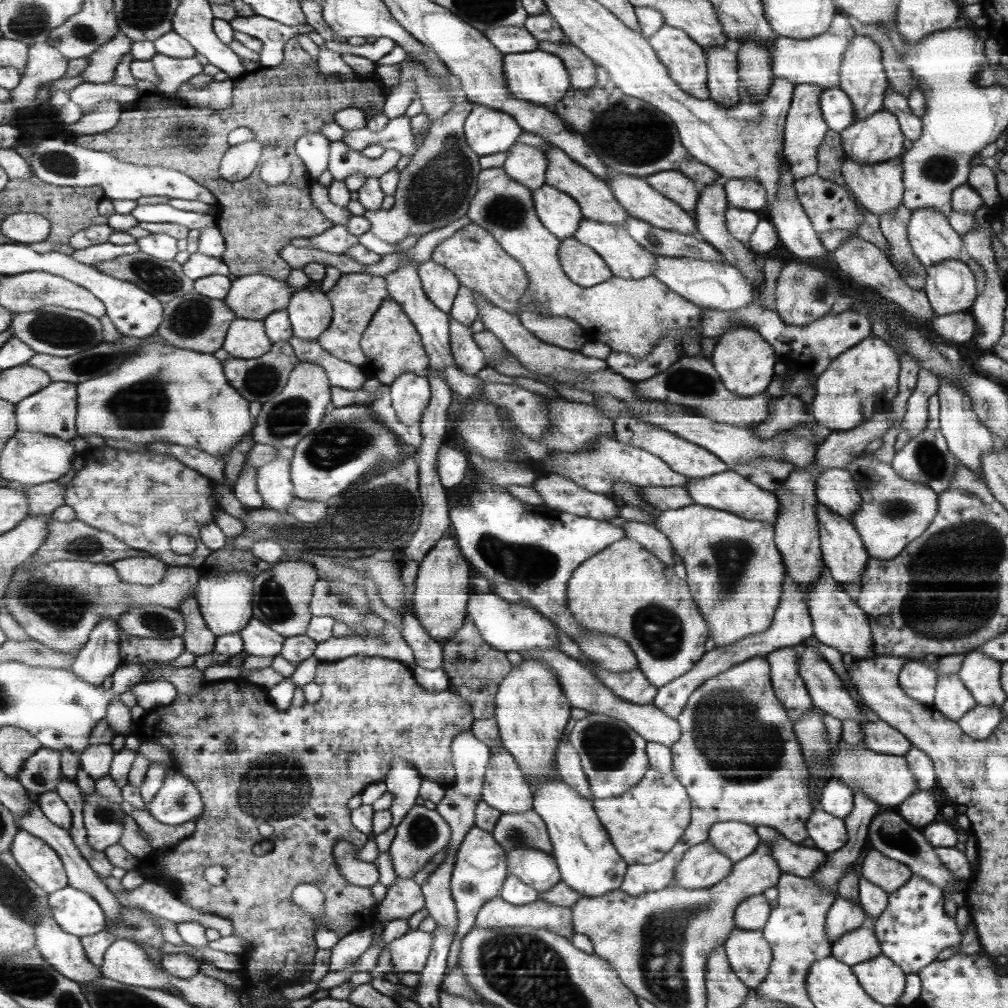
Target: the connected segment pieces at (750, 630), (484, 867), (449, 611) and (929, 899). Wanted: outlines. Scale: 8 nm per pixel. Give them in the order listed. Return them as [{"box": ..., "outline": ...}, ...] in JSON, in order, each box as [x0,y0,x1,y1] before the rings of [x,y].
[{"box":[654,503,786,647],"outline":[[[692,503],[676,510],[661,511],[654,526],[672,543],[672,549],[686,568],[697,607],[701,609],[716,647],[728,647],[745,636],[764,632],[773,624],[774,615],[784,594],[786,565],[776,544],[776,527],[768,520],[750,520],[737,513]]]},{"box":[451,826,509,940],"outline":[[[474,826],[457,848],[455,863],[451,874],[451,892],[457,908],[457,931],[454,938],[460,940],[475,927],[478,911],[490,899],[500,896],[509,878],[506,850],[498,844],[493,833]]]},{"box":[414,531,470,644],"outline":[[[449,531],[434,545],[429,555],[419,564],[414,590],[414,616],[428,632],[428,636],[445,644],[465,622],[470,568],[464,556],[460,554],[460,544],[456,544],[454,534]]]},{"box":[873,874,962,973],"outline":[[[912,874],[913,878],[909,880],[904,887],[898,888],[898,891],[888,894],[889,904],[875,920],[873,931],[880,943],[881,953],[890,957],[906,973],[917,973],[921,968],[928,967],[930,963],[936,962],[937,955],[944,948],[951,946],[960,946],[962,933],[956,926],[955,918],[950,918],[944,910],[945,899],[943,890],[936,885],[930,884],[928,880],[922,879],[917,874]]]}]

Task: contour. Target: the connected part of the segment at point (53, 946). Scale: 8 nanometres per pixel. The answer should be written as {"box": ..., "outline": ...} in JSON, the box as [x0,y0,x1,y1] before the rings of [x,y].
{"box":[37,915,103,984],"outline":[[[53,915],[45,916],[37,926],[38,948],[50,964],[64,976],[80,984],[96,982],[103,978],[101,967],[88,956],[83,937],[66,932]]]}

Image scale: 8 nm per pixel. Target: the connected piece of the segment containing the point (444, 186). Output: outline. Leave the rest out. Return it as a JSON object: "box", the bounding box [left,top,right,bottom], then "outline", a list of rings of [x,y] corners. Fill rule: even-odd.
{"box":[363,100,481,244],"outline":[[[468,100],[455,104],[429,125],[410,162],[399,172],[394,206],[388,210],[381,207],[380,210],[365,210],[363,214],[370,221],[370,232],[374,236],[388,244],[397,244],[407,235],[421,237],[468,215],[481,172],[480,157],[465,139],[465,120],[474,105]]]}

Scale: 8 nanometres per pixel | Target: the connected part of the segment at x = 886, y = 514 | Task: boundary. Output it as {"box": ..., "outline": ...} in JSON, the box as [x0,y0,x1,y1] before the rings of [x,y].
{"box":[843,452,940,559],"outline":[[[864,452],[843,468],[856,476],[857,489],[861,493],[861,508],[854,516],[853,524],[861,535],[871,558],[896,559],[904,548],[928,530],[940,509],[940,494],[929,485],[904,480],[892,464],[877,461],[872,453]]]}

